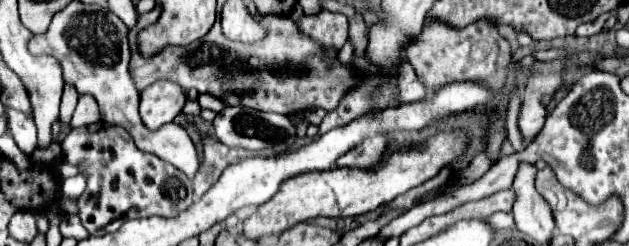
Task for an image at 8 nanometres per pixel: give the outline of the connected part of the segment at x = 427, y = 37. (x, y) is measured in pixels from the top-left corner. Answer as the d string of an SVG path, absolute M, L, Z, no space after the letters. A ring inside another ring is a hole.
M428 19L420 31L420 37L406 43L406 57L416 69L424 87L432 93L454 81L484 81L488 87L500 89L506 83L512 51L510 43L500 37L498 29L484 19L462 29L438 19Z

